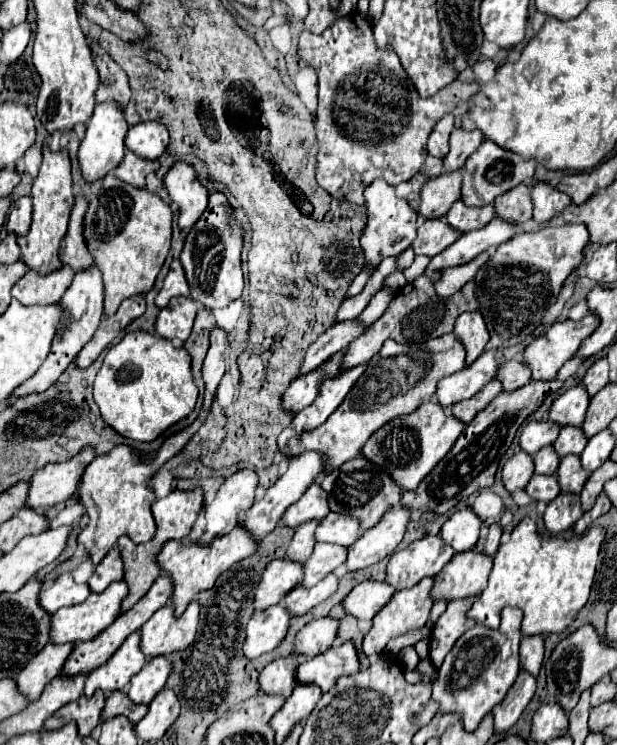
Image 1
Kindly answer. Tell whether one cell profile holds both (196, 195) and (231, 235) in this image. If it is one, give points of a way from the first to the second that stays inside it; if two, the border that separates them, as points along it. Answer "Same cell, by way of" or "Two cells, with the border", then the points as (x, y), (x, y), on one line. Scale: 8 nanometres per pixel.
Two cells, with the border (189, 231), (205, 212), (210, 194)

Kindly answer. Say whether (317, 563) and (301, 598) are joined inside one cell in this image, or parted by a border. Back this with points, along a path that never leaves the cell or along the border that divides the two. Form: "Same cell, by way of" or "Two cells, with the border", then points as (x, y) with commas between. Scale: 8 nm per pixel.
Two cells, with the border (300, 586), (310, 589), (311, 587), (317, 585), (319, 581), (322, 581), (325, 577), (327, 577), (328, 574), (333, 573)

